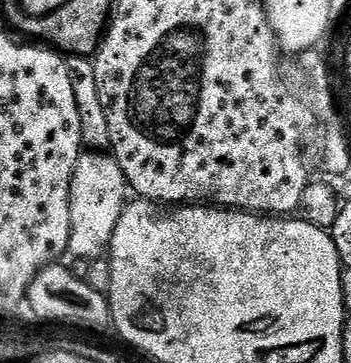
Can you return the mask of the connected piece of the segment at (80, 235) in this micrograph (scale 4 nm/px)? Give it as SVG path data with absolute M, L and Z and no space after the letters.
M81 153L70 184L70 244L68 254L90 263L109 253L114 228L126 205L124 173L116 159L104 154Z

